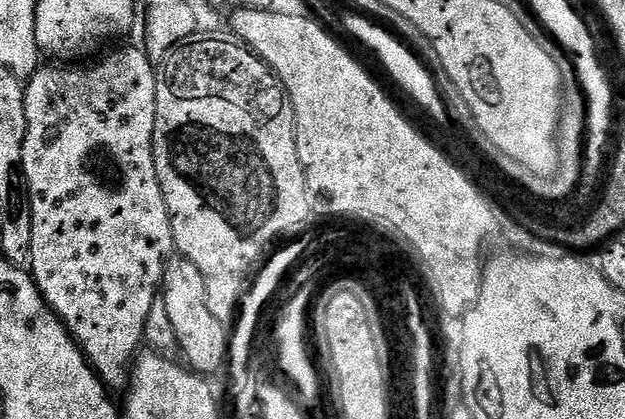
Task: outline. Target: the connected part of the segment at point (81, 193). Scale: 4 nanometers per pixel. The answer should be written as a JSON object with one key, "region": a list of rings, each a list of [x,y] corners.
{"region":[[[141,46],[126,47],[123,51],[114,51],[107,59],[102,59],[99,63],[94,63],[91,67],[74,67],[78,65],[54,65],[58,67],[47,67],[42,65],[38,68],[33,76],[26,83],[26,112],[28,113],[28,133],[24,137],[24,169],[22,172],[26,174],[26,184],[30,190],[30,200],[32,201],[32,249],[30,250],[30,261],[28,270],[34,276],[34,284],[40,289],[40,293],[44,297],[44,301],[54,311],[55,315],[62,324],[68,329],[68,333],[74,338],[74,342],[82,349],[83,355],[90,363],[90,366],[98,372],[98,378],[107,385],[113,383],[127,382],[128,376],[132,370],[132,364],[135,362],[136,356],[139,354],[140,348],[145,340],[145,329],[148,325],[148,313],[152,313],[152,307],[160,295],[162,286],[162,278],[166,272],[166,265],[170,262],[175,254],[174,234],[172,233],[172,225],[170,224],[170,214],[166,208],[164,201],[164,193],[160,189],[160,181],[156,177],[156,161],[154,160],[154,130],[156,129],[156,89],[158,88],[158,75],[156,74],[155,64],[147,55]]]}

